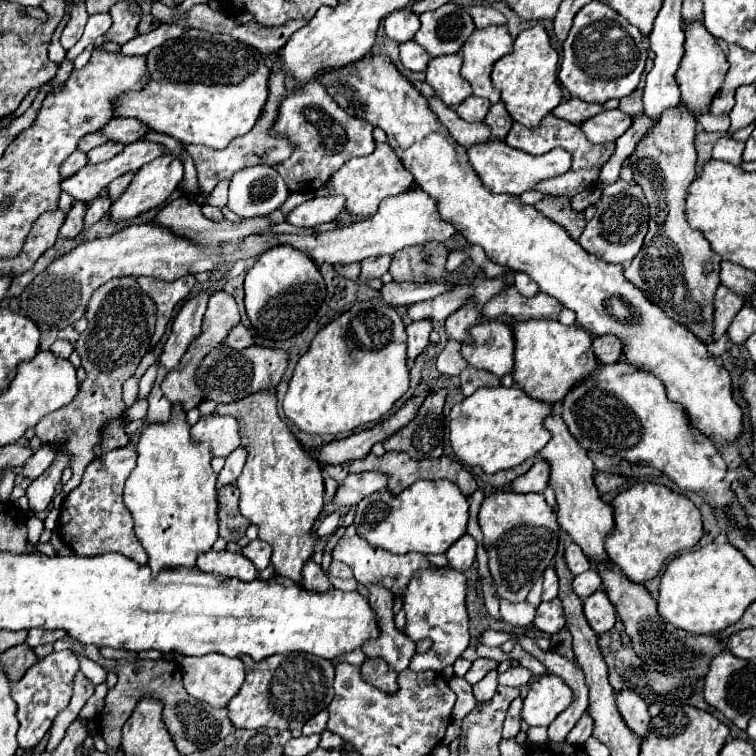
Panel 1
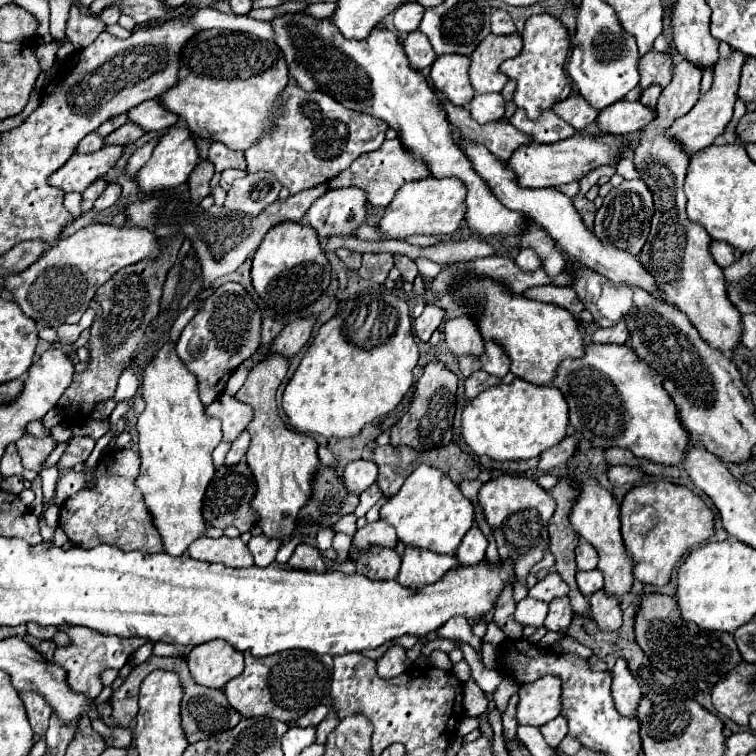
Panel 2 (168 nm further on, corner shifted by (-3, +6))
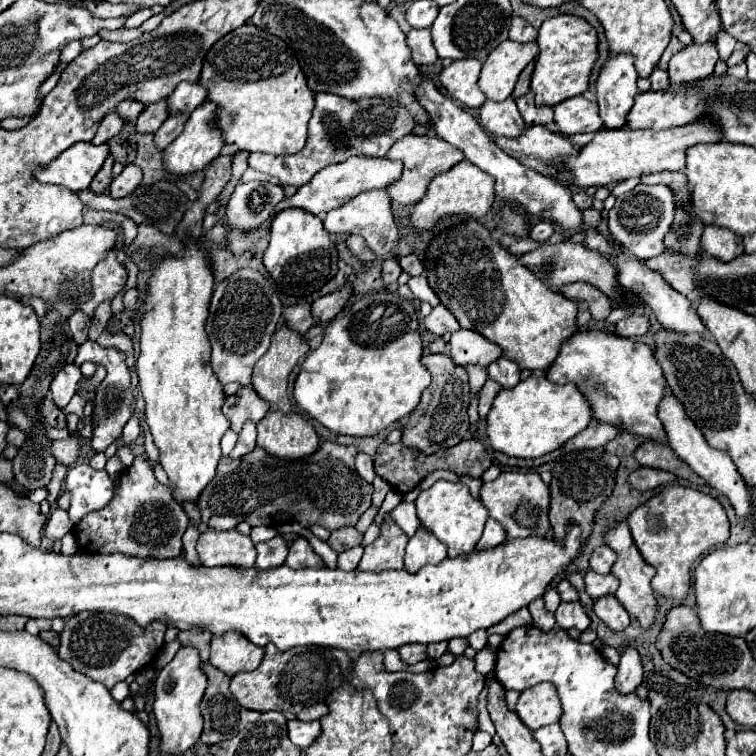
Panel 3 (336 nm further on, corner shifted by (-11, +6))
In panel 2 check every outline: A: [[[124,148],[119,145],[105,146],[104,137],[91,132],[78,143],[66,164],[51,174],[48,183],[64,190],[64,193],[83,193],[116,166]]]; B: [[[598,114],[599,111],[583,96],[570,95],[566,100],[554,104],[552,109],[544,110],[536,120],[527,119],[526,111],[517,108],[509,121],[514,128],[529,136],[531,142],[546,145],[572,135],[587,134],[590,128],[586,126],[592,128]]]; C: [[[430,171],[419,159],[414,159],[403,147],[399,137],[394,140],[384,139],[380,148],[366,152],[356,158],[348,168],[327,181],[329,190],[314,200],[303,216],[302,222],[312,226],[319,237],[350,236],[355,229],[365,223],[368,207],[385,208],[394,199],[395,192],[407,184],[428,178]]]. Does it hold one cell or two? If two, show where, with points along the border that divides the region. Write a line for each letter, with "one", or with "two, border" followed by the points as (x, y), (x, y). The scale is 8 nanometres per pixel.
A: two, border (105, 146), (84, 154), (74, 153)
B: two, border (550, 109), (577, 130), (587, 130)
C: two, border (329, 189), (349, 185), (360, 187), (365, 194), (365, 200), (369, 206)

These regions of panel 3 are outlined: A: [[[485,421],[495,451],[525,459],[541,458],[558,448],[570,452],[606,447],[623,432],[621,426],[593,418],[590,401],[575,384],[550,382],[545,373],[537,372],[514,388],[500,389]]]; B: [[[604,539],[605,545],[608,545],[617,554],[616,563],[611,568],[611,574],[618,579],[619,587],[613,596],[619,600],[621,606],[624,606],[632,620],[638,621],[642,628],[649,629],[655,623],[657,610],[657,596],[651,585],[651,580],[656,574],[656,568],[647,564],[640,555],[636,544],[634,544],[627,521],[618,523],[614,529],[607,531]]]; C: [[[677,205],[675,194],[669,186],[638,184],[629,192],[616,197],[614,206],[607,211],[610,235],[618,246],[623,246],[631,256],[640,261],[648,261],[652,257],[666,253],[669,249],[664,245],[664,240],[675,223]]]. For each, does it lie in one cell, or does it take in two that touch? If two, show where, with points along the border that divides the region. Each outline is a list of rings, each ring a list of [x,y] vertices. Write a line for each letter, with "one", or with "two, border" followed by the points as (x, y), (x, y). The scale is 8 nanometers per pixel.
A: two, border (593, 418), (584, 429), (574, 435), (562, 448)
B: one
C: one

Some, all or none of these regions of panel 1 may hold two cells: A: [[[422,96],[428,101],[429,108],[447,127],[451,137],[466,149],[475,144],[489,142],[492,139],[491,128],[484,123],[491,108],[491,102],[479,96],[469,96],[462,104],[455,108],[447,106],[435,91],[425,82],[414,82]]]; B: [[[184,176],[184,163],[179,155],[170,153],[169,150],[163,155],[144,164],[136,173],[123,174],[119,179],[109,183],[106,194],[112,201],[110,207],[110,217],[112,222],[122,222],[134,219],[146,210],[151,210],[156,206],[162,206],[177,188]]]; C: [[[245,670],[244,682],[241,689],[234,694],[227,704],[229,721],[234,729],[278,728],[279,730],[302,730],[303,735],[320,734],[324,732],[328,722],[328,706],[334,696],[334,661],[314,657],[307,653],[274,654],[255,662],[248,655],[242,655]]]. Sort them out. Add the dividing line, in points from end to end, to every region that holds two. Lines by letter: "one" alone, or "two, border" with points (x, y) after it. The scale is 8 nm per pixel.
A: two, border (455, 108), (454, 111), (467, 121), (483, 121)
B: two, border (135, 173), (120, 195), (112, 201)
C: two, border (327, 709), (322, 709), (313, 715), (302, 726), (302, 729)

